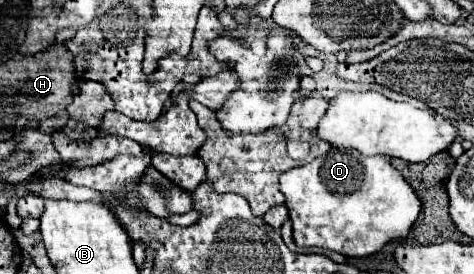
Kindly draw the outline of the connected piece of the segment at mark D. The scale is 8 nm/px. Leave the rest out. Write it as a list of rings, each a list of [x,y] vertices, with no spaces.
[[[332,147],[326,155],[316,157],[314,161],[294,167],[280,175],[280,191],[286,197],[286,207],[294,227],[294,241],[300,247],[324,247],[346,257],[368,257],[380,251],[392,239],[404,239],[410,233],[410,227],[420,215],[420,199],[406,179],[392,167],[390,159],[384,155],[364,157],[356,149]]]

